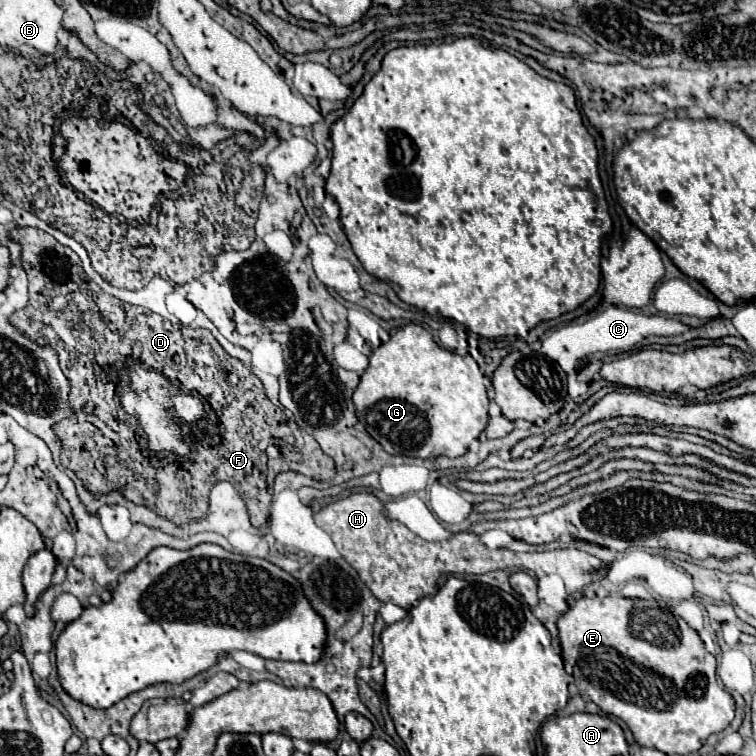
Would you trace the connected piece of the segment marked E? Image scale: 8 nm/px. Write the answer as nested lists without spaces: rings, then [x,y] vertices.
[[[583,595],[557,619],[557,629],[563,655],[571,657],[579,693],[603,713],[621,717],[641,747],[659,749],[667,755],[693,753],[707,743],[709,735],[723,731],[733,721],[735,699],[717,683],[715,657],[705,649],[699,633],[661,601],[641,601],[623,595],[591,599]]]

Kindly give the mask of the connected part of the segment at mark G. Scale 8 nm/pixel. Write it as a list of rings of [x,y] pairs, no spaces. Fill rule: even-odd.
[[[415,323],[401,327],[395,335],[391,335],[387,343],[373,349],[369,367],[361,375],[361,383],[355,389],[353,401],[359,421],[365,425],[367,433],[383,445],[387,453],[421,459],[463,455],[469,445],[479,439],[489,419],[489,397],[483,385],[483,373],[479,371],[479,365],[470,354],[459,355],[455,351],[439,347],[433,335]]]

